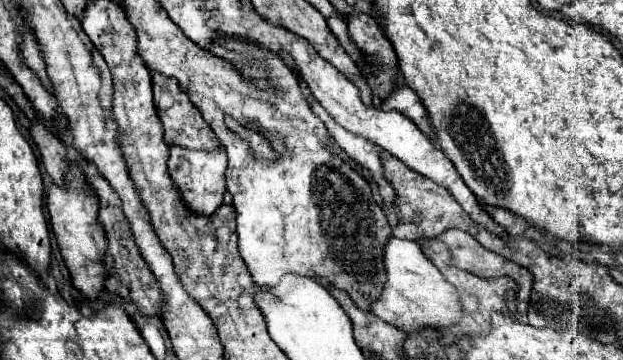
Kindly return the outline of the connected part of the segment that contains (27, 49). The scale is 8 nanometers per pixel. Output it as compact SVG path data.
M25 25L25 33L23 33L23 45L21 45L21 53L23 53L23 59L27 61L29 69L33 69L39 79L43 81L43 85L47 87L49 93L53 93L53 87L51 87L51 81L47 77L47 71L45 71L45 63L43 63L43 57L41 57L41 51L37 47L37 41L35 41L35 35L33 31Z

